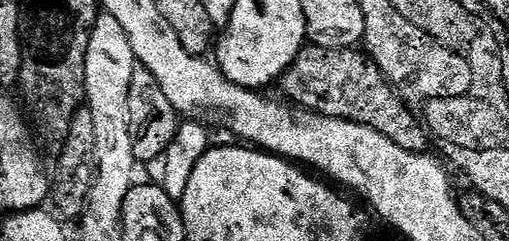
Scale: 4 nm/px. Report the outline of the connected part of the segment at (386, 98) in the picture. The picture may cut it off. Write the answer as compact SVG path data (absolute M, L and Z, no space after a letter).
M305 45L298 57L280 77L278 89L289 103L313 114L341 118L374 128L382 132L398 148L406 148L415 154L429 149L430 135L421 119L406 105L403 98L392 89L373 58L360 48L335 50L321 46Z

